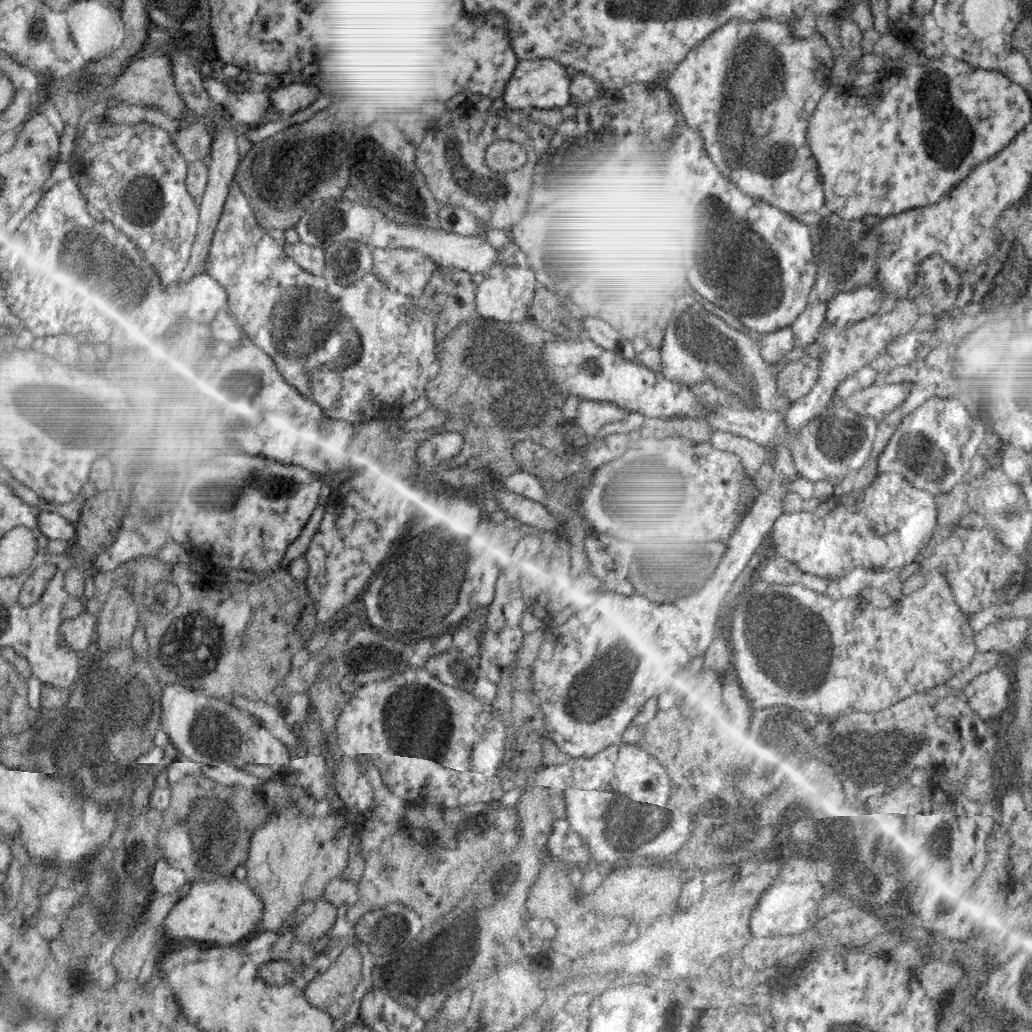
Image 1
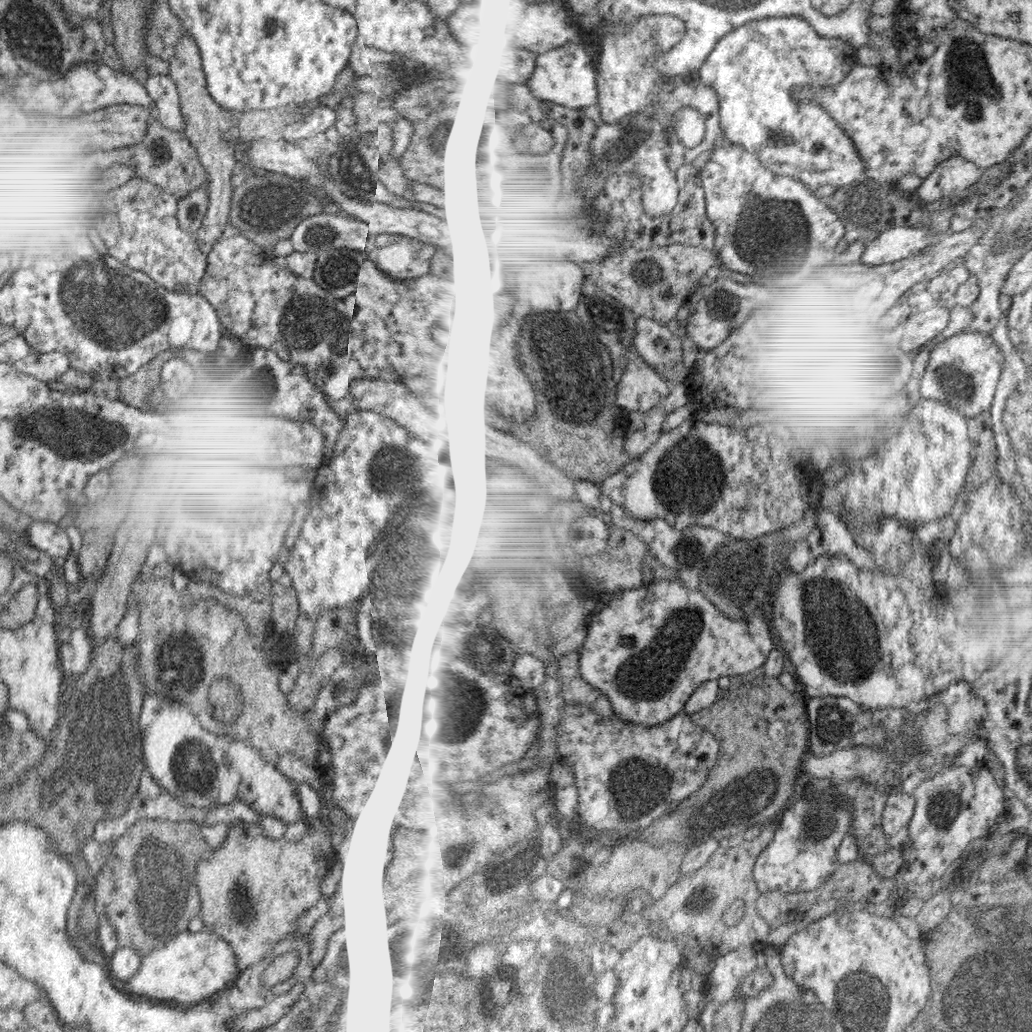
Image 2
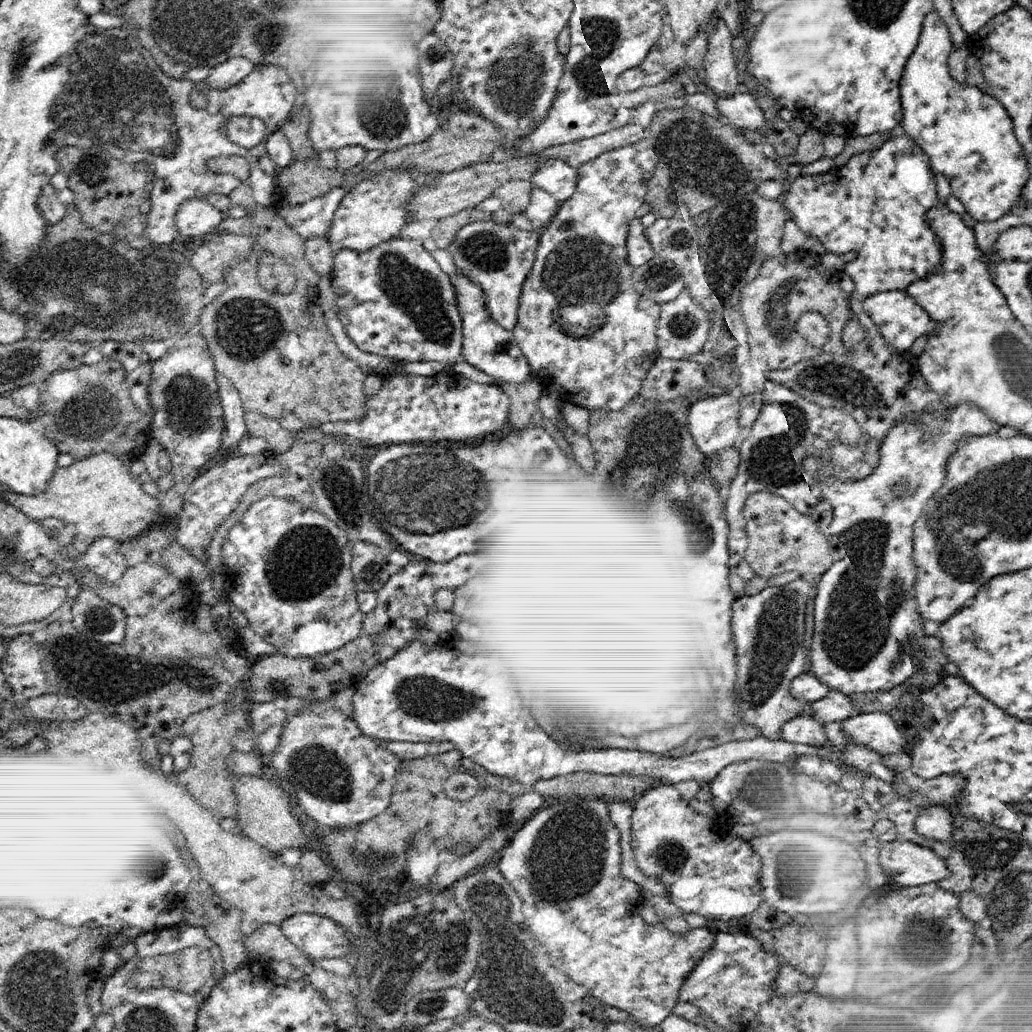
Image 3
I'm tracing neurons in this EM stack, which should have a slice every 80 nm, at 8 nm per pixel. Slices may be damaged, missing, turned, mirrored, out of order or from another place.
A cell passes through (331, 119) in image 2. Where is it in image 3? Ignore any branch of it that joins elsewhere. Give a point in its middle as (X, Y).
(741, 110)

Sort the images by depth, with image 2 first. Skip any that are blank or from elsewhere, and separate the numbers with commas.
2, 1, 3

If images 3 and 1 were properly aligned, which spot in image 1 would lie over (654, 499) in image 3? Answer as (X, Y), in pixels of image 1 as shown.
(531, 382)

